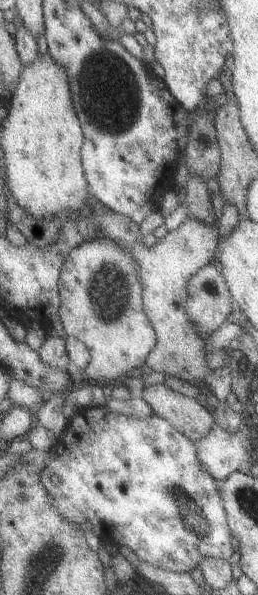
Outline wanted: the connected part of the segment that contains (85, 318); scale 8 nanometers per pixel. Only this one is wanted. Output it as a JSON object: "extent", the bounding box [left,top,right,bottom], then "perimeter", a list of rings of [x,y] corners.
{"extent":[59,238,159,384],"perimeter":[[[110,238],[93,240],[78,246],[68,258],[61,278],[62,307],[59,316],[66,332],[66,338],[82,340],[93,352],[93,361],[88,369],[89,384],[115,383],[118,378],[126,378],[138,370],[159,344],[153,320],[145,310],[145,290],[141,282],[141,270],[130,250]]]}

